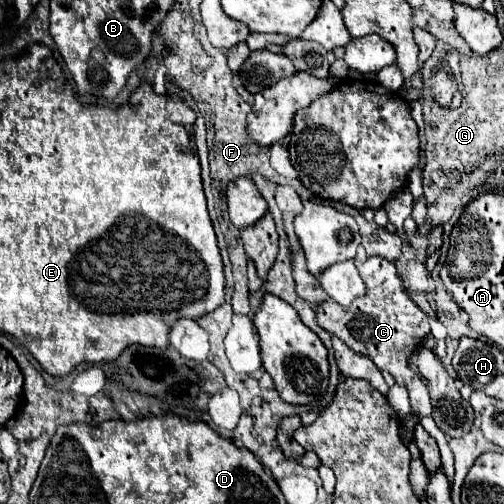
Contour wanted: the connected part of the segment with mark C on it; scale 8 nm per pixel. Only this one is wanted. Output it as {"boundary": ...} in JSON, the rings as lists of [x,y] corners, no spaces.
{"boundary":[[[368,257],[364,263],[356,259],[354,263],[360,271],[362,281],[366,283],[366,295],[354,299],[350,307],[342,307],[334,299],[324,301],[324,305],[316,307],[316,321],[324,331],[338,335],[354,351],[368,355],[376,363],[376,367],[380,371],[388,371],[396,379],[396,383],[406,383],[414,415],[418,417],[430,415],[432,405],[428,389],[408,367],[408,355],[430,333],[428,315],[420,307],[416,307],[414,301],[404,291],[402,279],[398,277],[396,265],[392,261],[386,261],[382,257]]]}

